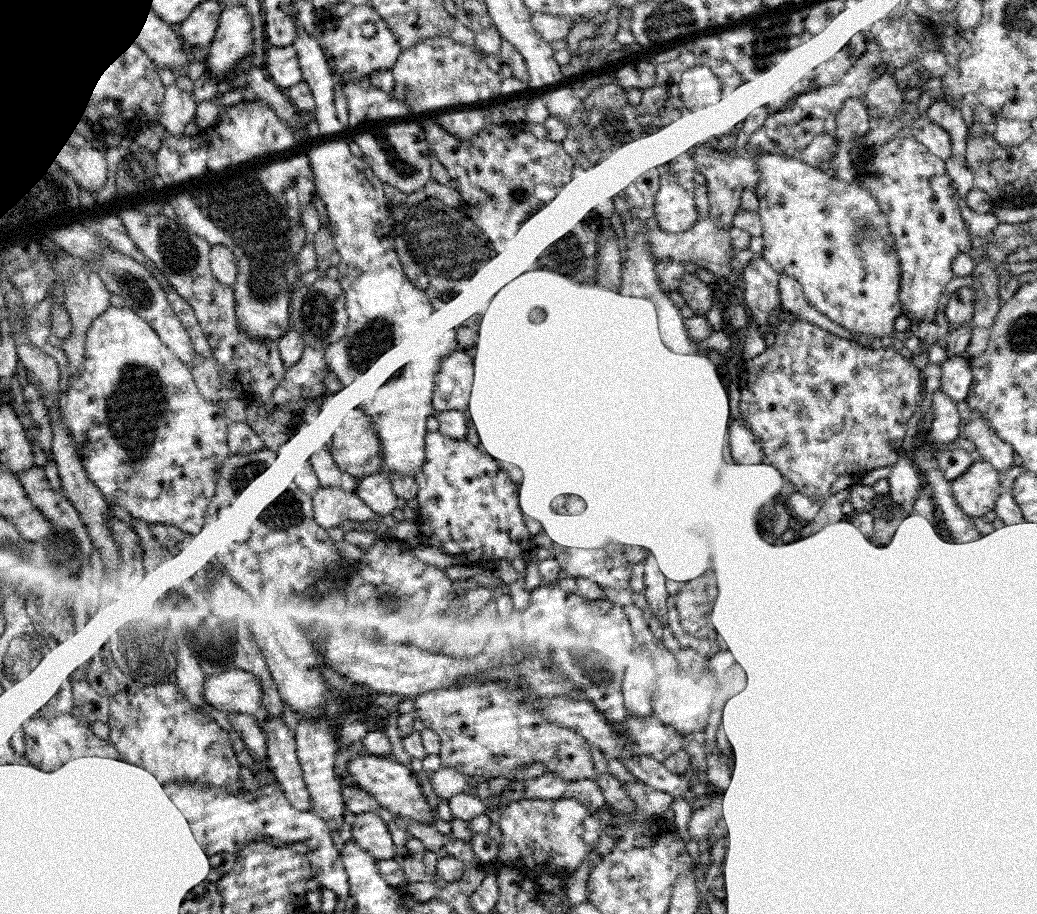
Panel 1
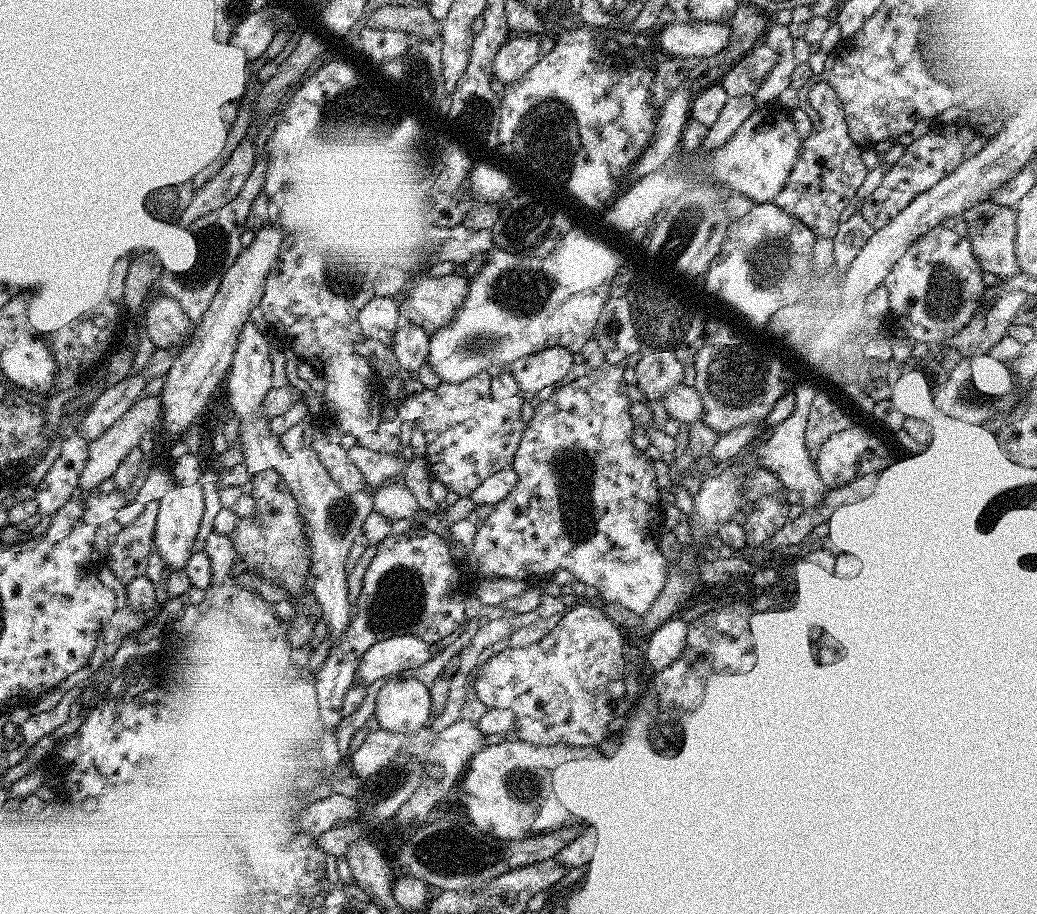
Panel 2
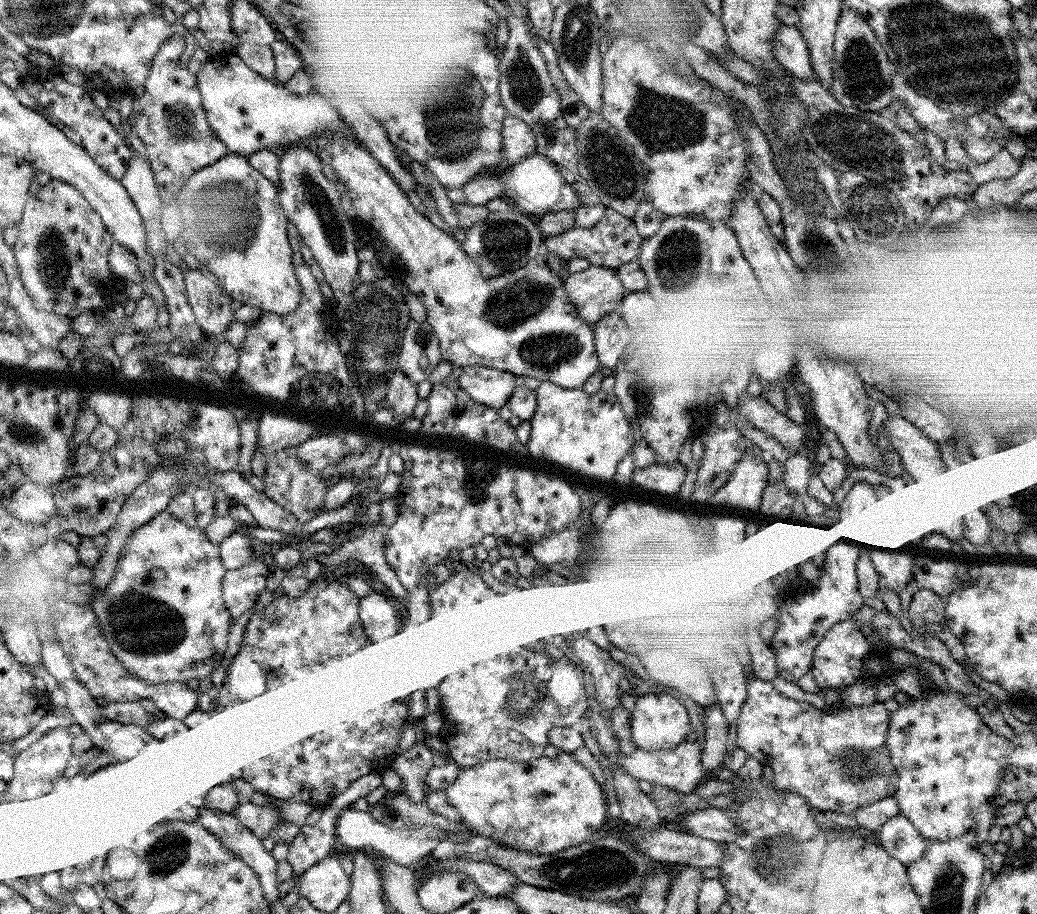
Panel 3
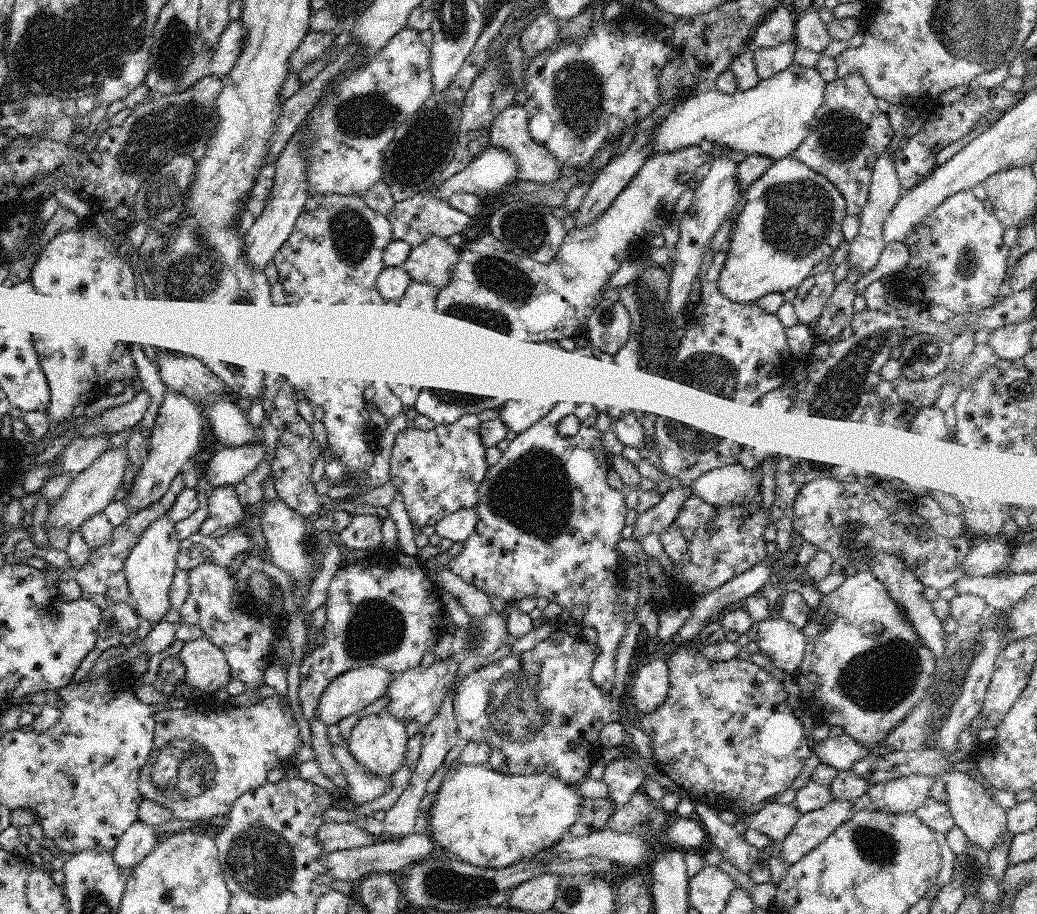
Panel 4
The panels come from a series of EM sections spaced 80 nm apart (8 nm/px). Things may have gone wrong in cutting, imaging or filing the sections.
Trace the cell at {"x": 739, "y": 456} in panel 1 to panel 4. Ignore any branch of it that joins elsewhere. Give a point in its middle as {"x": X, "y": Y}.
{"x": 650, "y": 686}

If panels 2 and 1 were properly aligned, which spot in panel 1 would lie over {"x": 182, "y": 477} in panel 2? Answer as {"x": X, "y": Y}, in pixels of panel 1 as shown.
{"x": 382, "y": 752}

